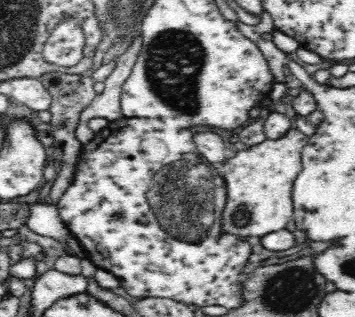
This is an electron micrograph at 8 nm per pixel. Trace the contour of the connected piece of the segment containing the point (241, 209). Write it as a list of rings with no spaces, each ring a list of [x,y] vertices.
[[[290,128],[284,136],[276,140],[266,138],[219,165],[227,186],[227,203],[221,220],[226,232],[258,238],[286,228],[292,220],[292,186],[302,168],[300,152],[306,140],[299,129]]]

